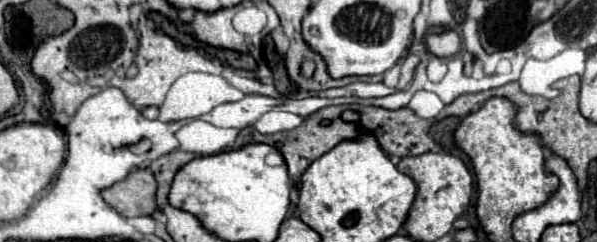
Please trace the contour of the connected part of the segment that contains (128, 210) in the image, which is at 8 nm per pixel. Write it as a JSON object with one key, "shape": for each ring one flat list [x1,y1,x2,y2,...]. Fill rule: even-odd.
{"shape":[[133,169,123,181,103,191,103,199,111,203,123,217,145,217,159,211,155,203,157,181,149,169]]}

